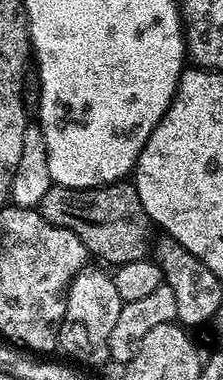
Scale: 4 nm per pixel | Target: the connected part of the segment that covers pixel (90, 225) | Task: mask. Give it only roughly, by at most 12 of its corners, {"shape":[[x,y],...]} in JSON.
{"shape":[[133,182],[50,187],[37,211],[106,265],[152,251]]}

